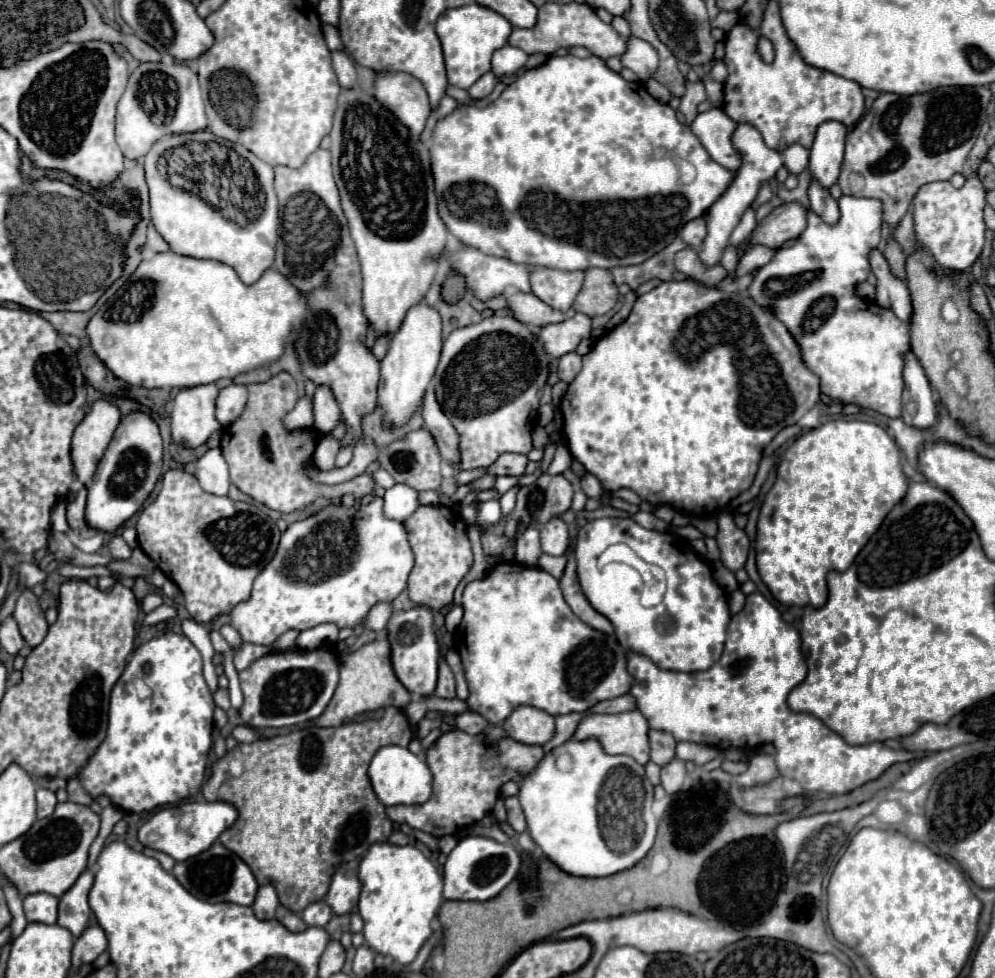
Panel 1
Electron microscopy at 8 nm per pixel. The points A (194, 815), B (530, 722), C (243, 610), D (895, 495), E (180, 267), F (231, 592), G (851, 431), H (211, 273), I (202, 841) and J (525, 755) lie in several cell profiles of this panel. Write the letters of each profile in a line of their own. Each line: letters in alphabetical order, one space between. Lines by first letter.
A I
B
C
D G
E H
F
J

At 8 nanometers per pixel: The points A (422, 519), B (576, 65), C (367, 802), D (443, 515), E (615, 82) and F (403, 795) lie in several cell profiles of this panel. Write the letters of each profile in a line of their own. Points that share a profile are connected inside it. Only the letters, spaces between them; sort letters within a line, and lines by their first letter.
A D
B E
C
F

